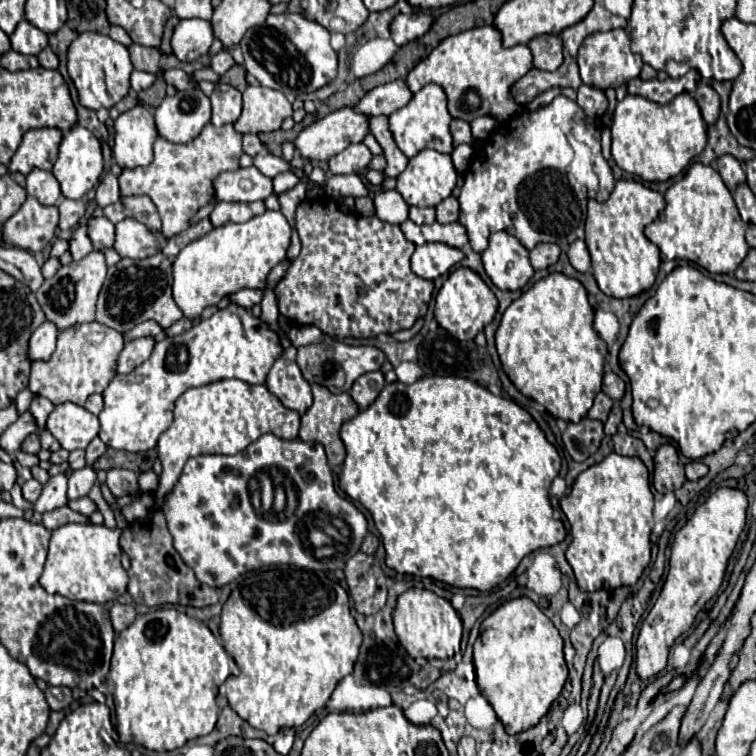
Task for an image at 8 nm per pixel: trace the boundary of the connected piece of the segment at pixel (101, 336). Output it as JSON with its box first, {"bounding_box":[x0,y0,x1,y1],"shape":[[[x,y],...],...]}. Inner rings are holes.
{"bounding_box":[30,322,124,406],"shape":[[[88,322],[88,324],[76,324],[70,326],[68,330],[58,334],[58,344],[56,350],[52,354],[52,358],[48,362],[32,362],[32,372],[30,372],[30,390],[36,396],[44,396],[48,398],[52,404],[64,404],[64,402],[74,402],[84,406],[86,398],[94,392],[104,392],[104,388],[108,386],[108,382],[116,376],[116,360],[120,350],[124,348],[124,336],[104,324],[98,322]]]}

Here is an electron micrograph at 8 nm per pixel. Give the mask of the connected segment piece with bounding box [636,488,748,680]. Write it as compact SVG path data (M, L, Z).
M718 488L704 504L696 508L692 518L676 532L670 556L670 570L662 592L640 626L636 640L636 672L648 680L666 668L668 650L674 640L688 632L702 606L718 592L732 550L746 524L746 494L738 488Z

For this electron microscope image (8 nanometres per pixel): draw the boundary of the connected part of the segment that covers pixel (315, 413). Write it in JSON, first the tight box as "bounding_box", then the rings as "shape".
{"bounding_box":[300,384,360,468],"shape":[[[312,384],[312,396],[314,396],[314,402],[312,406],[302,414],[302,426],[300,426],[300,438],[304,442],[320,442],[324,448],[326,448],[326,456],[328,456],[328,464],[334,468],[334,466],[340,466],[344,462],[344,444],[340,440],[340,426],[354,418],[360,408],[356,406],[356,402],[350,398],[350,394],[342,392],[342,394],[332,394],[326,386],[316,386]]]}

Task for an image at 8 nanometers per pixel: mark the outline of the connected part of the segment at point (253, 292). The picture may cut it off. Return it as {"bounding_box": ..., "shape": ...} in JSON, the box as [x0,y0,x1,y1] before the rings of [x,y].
{"bounding_box":[230,288,263,308],"shape":[[[246,288],[236,292],[234,296],[230,296],[230,300],[244,306],[244,308],[252,308],[254,304],[258,304],[262,300],[263,294],[263,290]]]}

